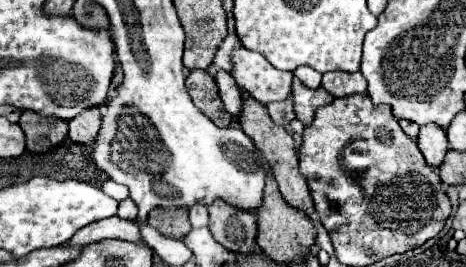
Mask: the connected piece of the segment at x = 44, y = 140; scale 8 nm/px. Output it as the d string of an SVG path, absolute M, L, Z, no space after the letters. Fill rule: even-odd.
M24 110L18 124L26 134L26 146L32 152L46 152L48 148L58 146L68 134L68 124L64 120L56 118L56 122L52 122L32 110Z

